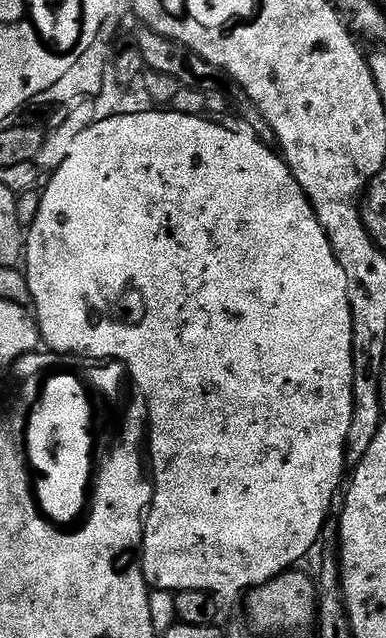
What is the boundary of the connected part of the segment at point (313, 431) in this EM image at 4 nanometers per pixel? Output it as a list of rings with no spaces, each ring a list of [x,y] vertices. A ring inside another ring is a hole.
[[[145,111],[138,114],[122,114],[114,118],[91,122],[91,130],[86,134],[86,139],[82,139],[78,142],[77,147],[72,148],[60,167],[51,170],[49,177],[52,178],[49,179],[48,186],[45,187],[44,194],[40,197],[40,206],[36,209],[36,218],[33,219],[32,226],[29,224],[26,229],[22,269],[28,278],[28,296],[31,308],[34,310],[34,320],[40,326],[42,333],[48,336],[48,341],[56,344],[56,349],[81,349],[81,351],[87,351],[90,354],[103,352],[128,359],[134,363],[136,369],[140,370],[142,383],[148,385],[152,400],[152,422],[154,422],[154,436],[149,443],[148,452],[154,488],[152,490],[152,504],[149,505],[144,519],[144,544],[140,554],[140,570],[144,573],[144,580],[152,589],[167,589],[173,595],[182,591],[202,591],[213,595],[232,592],[243,594],[249,589],[274,579],[278,574],[289,572],[293,567],[299,566],[296,564],[315,545],[317,548],[324,527],[330,521],[328,512],[332,509],[332,500],[335,499],[336,492],[338,492],[337,497],[341,492],[342,482],[346,477],[346,450],[350,435],[350,423],[356,406],[354,403],[354,359],[352,358],[352,312],[348,298],[348,280],[346,279],[346,271],[342,271],[342,267],[334,255],[326,231],[322,231],[322,227],[314,215],[307,195],[294,179],[292,172],[289,171],[283,156],[275,148],[264,146],[248,131],[235,133],[234,130],[227,129],[224,125],[215,125],[214,122],[207,121],[209,118],[204,115],[191,117],[175,111],[156,112],[160,113]]]

